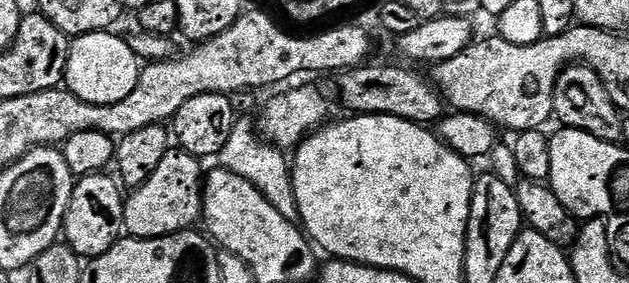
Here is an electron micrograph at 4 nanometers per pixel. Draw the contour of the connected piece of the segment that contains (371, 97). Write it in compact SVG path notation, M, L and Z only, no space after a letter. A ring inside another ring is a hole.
M365 62L359 68L349 68L339 73L336 88L340 91L340 100L352 114L361 116L393 116L409 120L415 124L432 126L445 115L446 101L440 89L412 66L399 68L396 64L372 64Z

